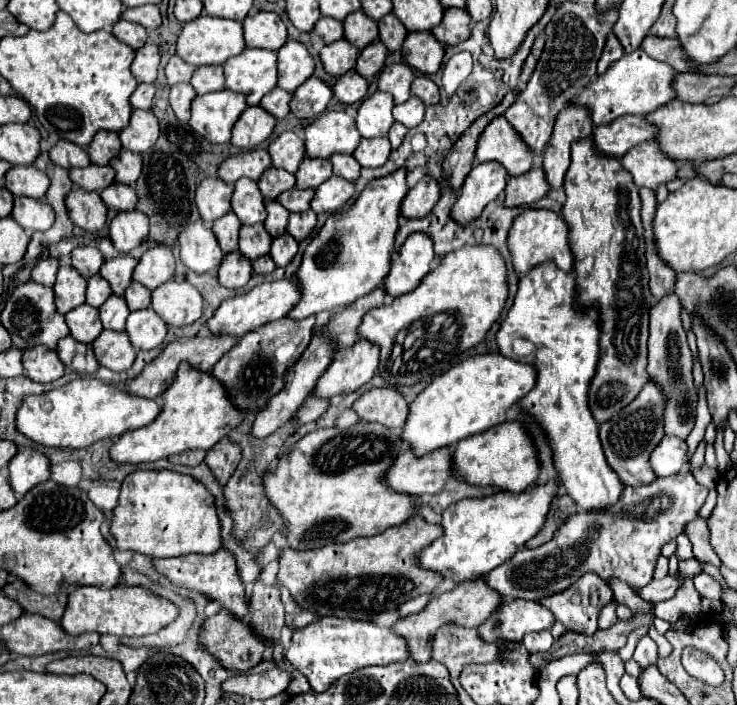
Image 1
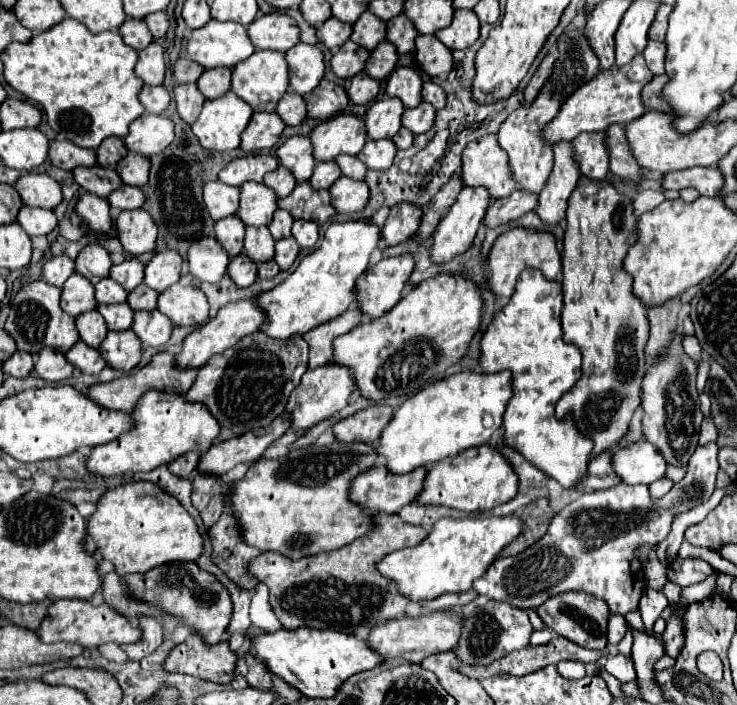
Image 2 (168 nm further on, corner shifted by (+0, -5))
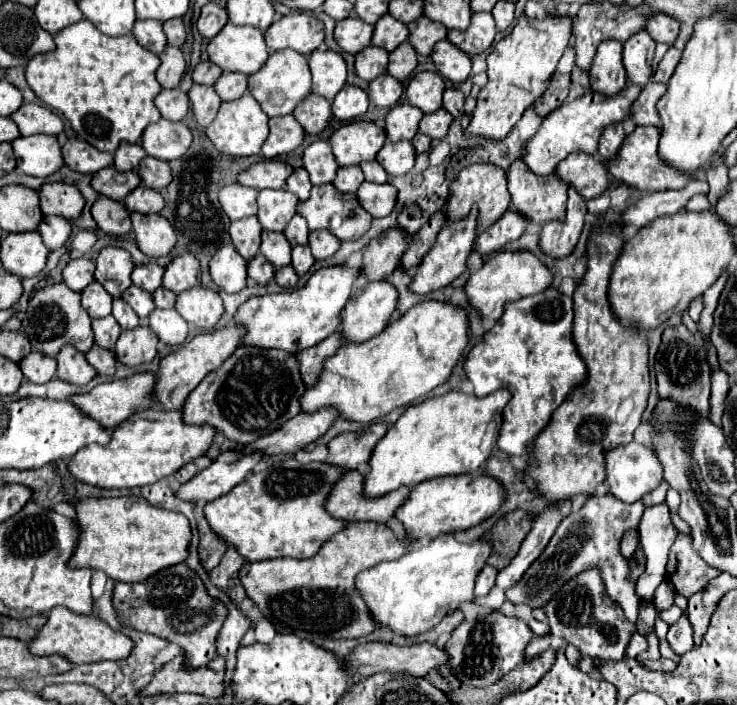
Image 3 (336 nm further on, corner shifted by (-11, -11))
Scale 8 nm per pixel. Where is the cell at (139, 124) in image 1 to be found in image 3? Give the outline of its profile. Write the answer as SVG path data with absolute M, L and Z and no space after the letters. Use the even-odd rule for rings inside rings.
M160 119L146 127L142 135L142 145L148 155L164 161L180 159L192 143L192 131L186 123L172 123L168 119Z

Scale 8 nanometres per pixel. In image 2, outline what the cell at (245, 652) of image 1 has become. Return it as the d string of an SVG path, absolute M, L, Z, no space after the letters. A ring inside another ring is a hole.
M193 633L171 651L165 661L165 669L227 685L235 679L237 661L239 657L231 651L227 639L217 645L207 645L201 635Z

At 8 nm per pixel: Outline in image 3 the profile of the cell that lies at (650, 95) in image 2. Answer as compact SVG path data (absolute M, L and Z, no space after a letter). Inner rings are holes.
M658 81L648 83L648 87L644 87L642 93L638 95L638 99L632 103L630 119L636 125L660 127L660 117L658 117L658 111L656 111L656 103L664 93L666 93L666 85L664 83L658 83Z

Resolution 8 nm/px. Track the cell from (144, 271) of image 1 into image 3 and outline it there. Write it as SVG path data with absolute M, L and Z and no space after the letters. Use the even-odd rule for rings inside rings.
M190 253L174 257L170 261L170 265L166 267L162 285L166 289L174 291L176 295L182 293L184 289L200 285L200 263L198 263L198 259Z

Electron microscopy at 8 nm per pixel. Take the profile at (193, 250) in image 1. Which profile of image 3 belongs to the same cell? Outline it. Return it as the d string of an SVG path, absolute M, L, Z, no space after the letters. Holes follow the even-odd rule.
M222 245L210 261L210 275L226 293L238 293L246 287L246 261L232 245Z

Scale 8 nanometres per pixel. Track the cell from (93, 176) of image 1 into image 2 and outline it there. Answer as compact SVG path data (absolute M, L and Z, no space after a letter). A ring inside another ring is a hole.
M101 165L77 167L73 169L73 177L85 191L95 193L99 197L107 197L111 191L115 191L123 183L115 169L101 167Z

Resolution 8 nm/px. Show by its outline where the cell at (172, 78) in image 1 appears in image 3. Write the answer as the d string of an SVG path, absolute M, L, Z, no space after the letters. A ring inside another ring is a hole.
M202 61L196 65L192 79L194 83L206 83L206 85L214 85L216 79L222 75L222 69L218 65L214 65L212 61Z

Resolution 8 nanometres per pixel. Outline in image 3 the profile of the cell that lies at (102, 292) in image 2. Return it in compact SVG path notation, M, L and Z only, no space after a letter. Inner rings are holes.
M130 285L130 287L124 291L122 299L138 313L138 317L140 317L142 323L146 323L148 315L156 309L156 305L154 305L154 301L152 301L152 295L150 295L148 291L142 291L142 289L136 287L136 285Z

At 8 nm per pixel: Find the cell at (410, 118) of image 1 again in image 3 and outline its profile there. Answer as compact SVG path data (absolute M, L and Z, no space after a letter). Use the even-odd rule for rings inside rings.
M438 109L436 113L424 115L420 121L420 131L432 139L444 139L448 133L448 127L452 123L452 115L446 109Z

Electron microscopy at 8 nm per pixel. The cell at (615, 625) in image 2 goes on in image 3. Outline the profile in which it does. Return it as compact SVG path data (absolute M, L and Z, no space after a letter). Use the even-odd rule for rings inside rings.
M634 633L634 635L632 635L632 641L630 641L630 645L628 645L626 655L628 655L628 657L638 657L638 655L644 653L646 649L648 649L646 639L644 639L640 633Z

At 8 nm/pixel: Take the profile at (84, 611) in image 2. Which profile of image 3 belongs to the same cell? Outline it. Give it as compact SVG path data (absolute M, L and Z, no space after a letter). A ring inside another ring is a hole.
M54 607L48 615L46 625L38 631L34 641L28 645L28 651L32 655L62 655L72 665L82 665L82 663L96 663L104 659L126 659L132 651L132 639L128 639L120 631L110 629L104 621L92 615L88 617L76 615L66 607Z

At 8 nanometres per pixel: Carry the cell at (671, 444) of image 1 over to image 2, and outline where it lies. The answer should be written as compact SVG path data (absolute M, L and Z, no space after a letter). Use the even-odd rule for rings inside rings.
M637 441L613 455L613 469L627 485L651 485L665 475L667 461L655 445L649 441Z

